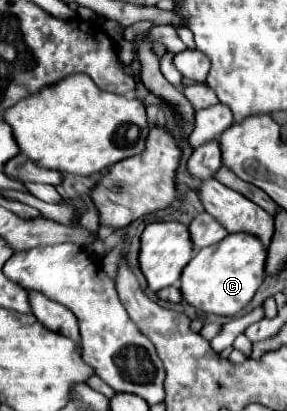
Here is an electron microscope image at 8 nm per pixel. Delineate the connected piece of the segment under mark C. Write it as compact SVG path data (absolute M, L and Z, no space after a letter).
M228 233L220 243L200 249L184 267L180 277L180 291L184 301L202 313L236 315L254 297L264 281L266 249L258 237L250 233Z

